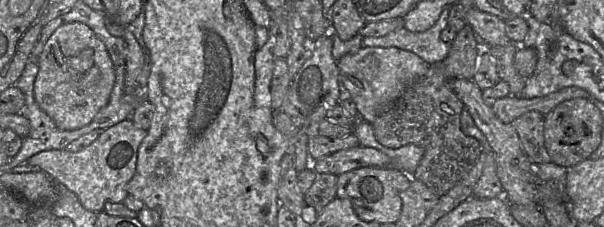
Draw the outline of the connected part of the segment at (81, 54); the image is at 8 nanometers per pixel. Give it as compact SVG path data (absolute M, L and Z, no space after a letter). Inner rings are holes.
M84 23L58 27L47 40L38 60L34 97L39 107L61 130L89 124L107 105L115 84L115 70L104 43Z

